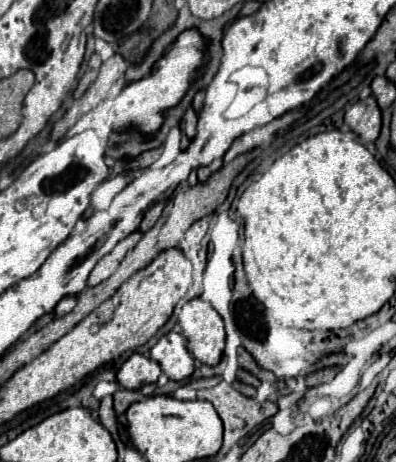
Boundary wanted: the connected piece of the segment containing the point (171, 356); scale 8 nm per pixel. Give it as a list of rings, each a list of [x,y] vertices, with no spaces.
[[[178,331],[164,335],[150,349],[150,357],[158,361],[162,371],[174,381],[188,379],[194,373],[194,357],[186,347],[186,339]]]

